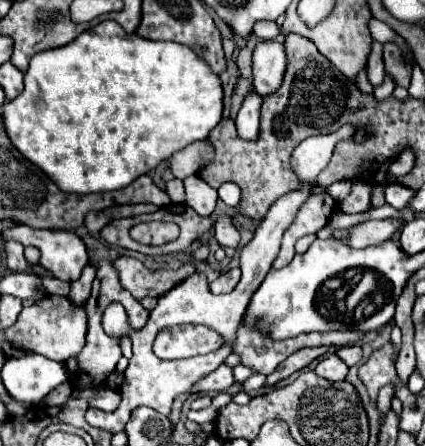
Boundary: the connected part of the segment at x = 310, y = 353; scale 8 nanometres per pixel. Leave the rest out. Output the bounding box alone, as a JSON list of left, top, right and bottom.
[265,346,329,388]

